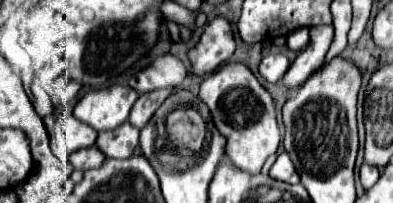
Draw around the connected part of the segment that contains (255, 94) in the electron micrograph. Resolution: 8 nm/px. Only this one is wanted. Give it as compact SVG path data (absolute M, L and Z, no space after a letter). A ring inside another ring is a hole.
M237 62L221 66L215 74L201 82L199 98L209 106L217 130L225 136L227 158L241 170L257 174L263 162L277 152L281 134L277 124L277 110L271 94L259 84L253 72Z

